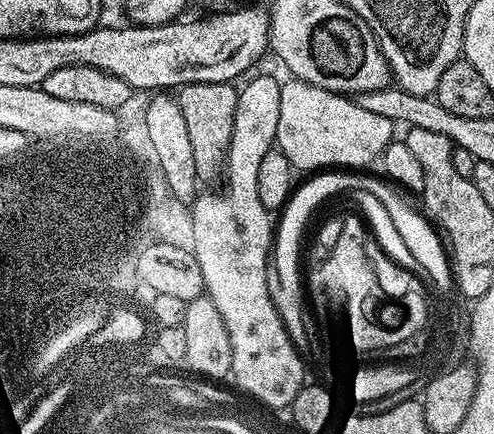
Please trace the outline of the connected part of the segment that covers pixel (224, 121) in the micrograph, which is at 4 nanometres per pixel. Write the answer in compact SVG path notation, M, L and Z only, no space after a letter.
M195 82L182 84L175 99L187 122L188 137L191 138L192 156L198 181L213 180L222 175L225 155L231 142L231 130L235 126L238 89L233 84L219 82Z

